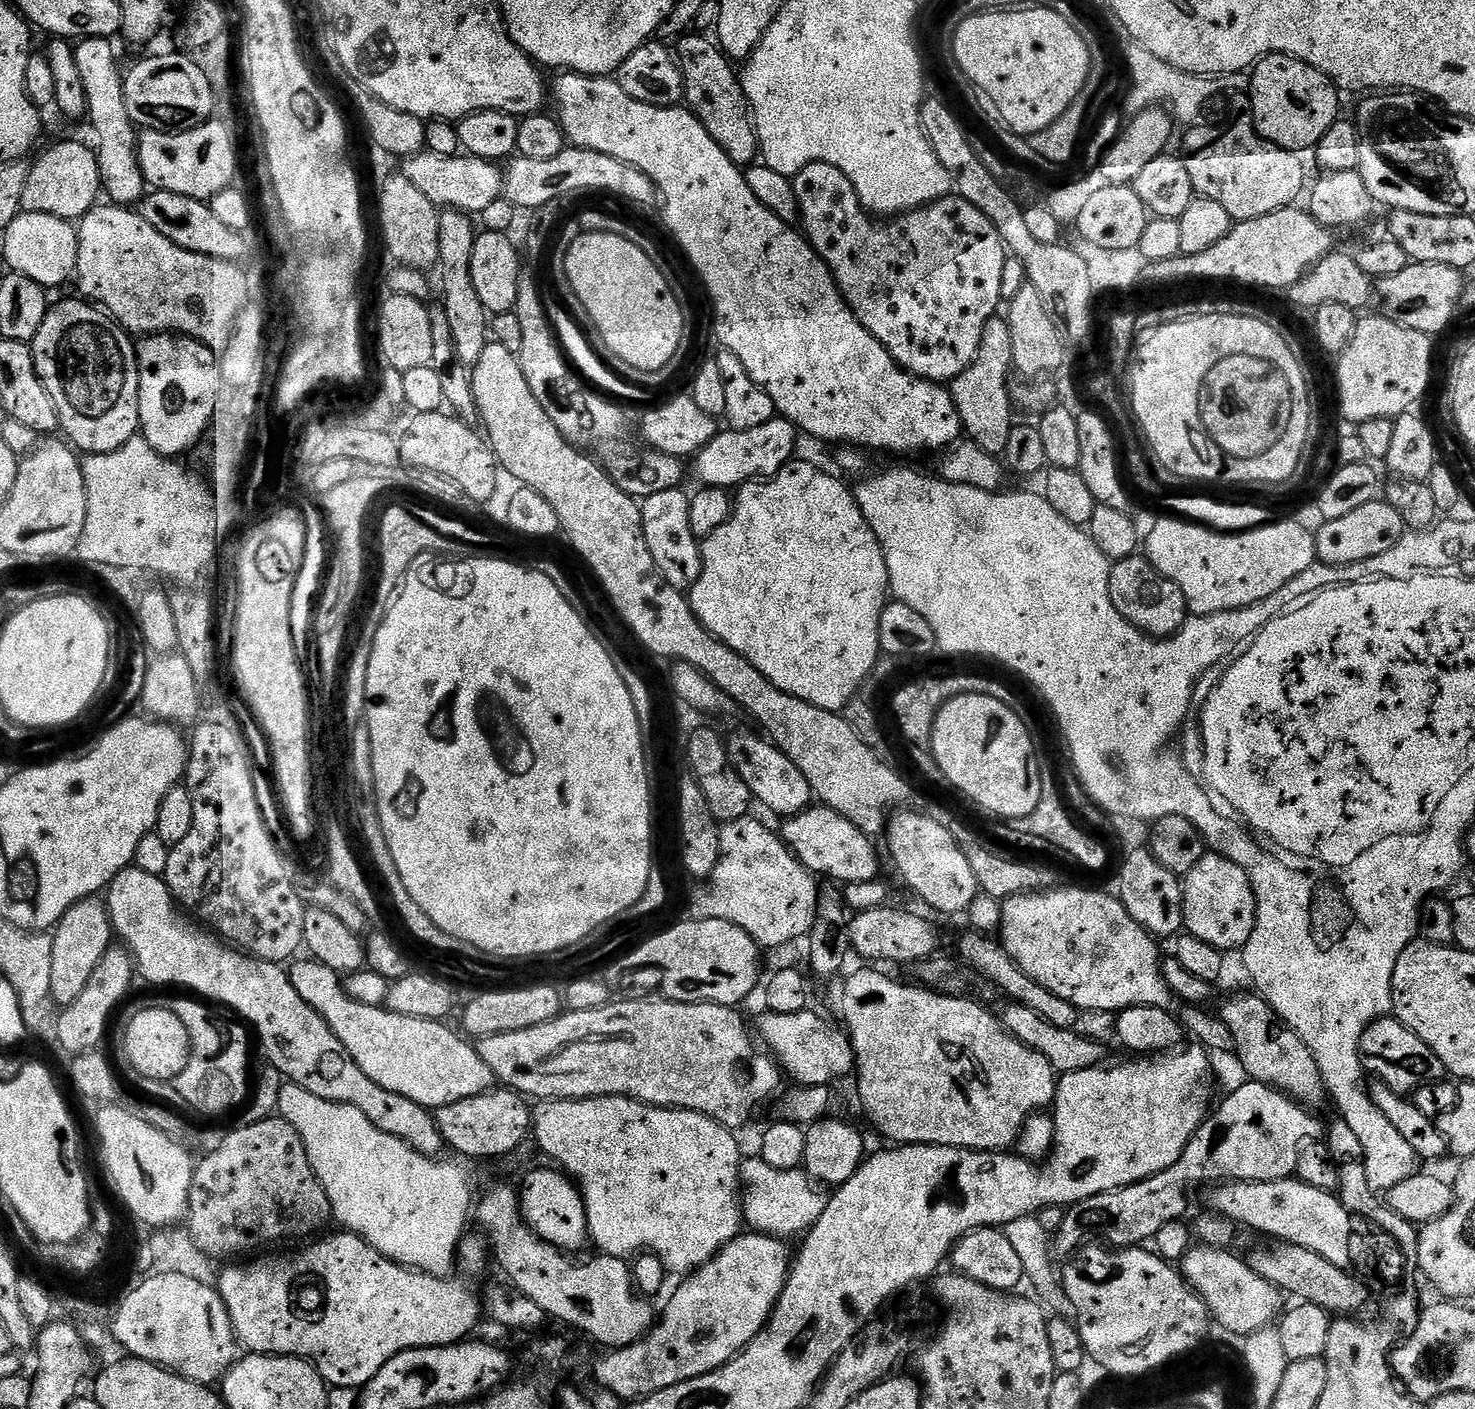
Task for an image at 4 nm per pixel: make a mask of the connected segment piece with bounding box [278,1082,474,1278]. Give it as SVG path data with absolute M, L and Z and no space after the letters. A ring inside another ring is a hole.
M291 1082L282 1086L278 1116L298 1130L298 1138L302 1138L302 1146L306 1146L306 1158L310 1158L310 1166L318 1182L322 1182L326 1198L330 1198L332 1215L341 1229L361 1236L378 1250L378 1254L403 1268L414 1268L417 1272L441 1278L453 1275L452 1267L455 1269L458 1264L460 1242L466 1236L464 1227L468 1220L470 1224L470 1213L474 1208L472 1180L462 1165L455 1164L460 1162L424 1156L406 1142L394 1138L394 1134L378 1130L362 1110L318 1098L318 1094L310 1094L310 1090Z

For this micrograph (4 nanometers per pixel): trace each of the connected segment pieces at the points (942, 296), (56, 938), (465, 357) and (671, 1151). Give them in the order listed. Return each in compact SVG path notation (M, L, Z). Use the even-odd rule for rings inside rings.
M826 162L808 164L792 180L792 189L796 195L799 223L801 225L804 223L803 235L811 244L812 249L820 255L821 260L826 262L836 283L836 288L850 306L852 313L858 318L858 322L862 322L862 326L866 326L866 330L870 330L870 334L874 334L874 338L878 338L878 342L882 342L882 346L886 346L886 350L896 359L897 364L905 372L915 376L917 380L933 380L935 384L942 385L956 380L958 374L962 374L962 370L966 370L970 366L970 362L974 362L974 358L978 354L978 346L982 342L982 330L986 326L986 322L990 322L990 318L997 315L999 308L996 307L999 305L1001 307L1002 304L1000 297L1002 294L1002 272L1010 256L998 230L994 230L994 222L990 222L990 218L986 218L986 214L982 214L982 210L978 210L978 206L970 206L970 202L963 200L959 194L943 196L933 204L925 204L923 208L914 208L911 212L877 222L860 205L860 199L850 178L846 178L846 174L842 174L842 170L838 170L838 166L830 166Z
M100 898L79 900L61 918L51 933L54 942L54 963L51 975L51 994L59 1007L69 1006L88 983L94 968L102 962L108 949L113 947L112 919L108 917L105 901Z
M448 210L440 217L438 250L440 259L440 288L444 291L442 307L446 318L450 318L450 334L454 334L454 350L461 364L471 366L482 358L482 350L490 343L490 313L482 306L478 290L470 278L470 254L478 235L471 215L455 210ZM472 224L473 228L472 229Z
M595 1096L594 1098L586 1098L585 1100L541 1100L532 1108L532 1126L530 1129L531 1135L536 1136L536 1144L549 1156L553 1165L559 1166L575 1183L578 1185L581 1196L584 1197L584 1209L588 1215L588 1235L593 1245L597 1244L599 1251L606 1256L613 1256L614 1258L627 1261L629 1258L635 1257L637 1254L651 1253L651 1255L657 1256L658 1259L664 1264L665 1269L669 1273L677 1272L678 1275L687 1277L689 1274L699 1270L699 1268L706 1262L710 1262L716 1256L717 1252L723 1250L725 1244L729 1244L730 1241L735 1240L737 1236L741 1235L742 1229L740 1228L744 1224L744 1212L748 1215L748 1224L753 1233L761 1236L773 1236L775 1240L782 1240L785 1242L792 1242L792 1239L803 1237L811 1228L816 1225L818 1218L822 1218L822 1210L826 1210L828 1201L830 1199L829 1193L825 1191L821 1185L817 1184L803 1167L795 1168L794 1170L774 1170L774 1166L770 1166L770 1162L761 1160L759 1158L753 1158L748 1160L744 1164L744 1208L740 1205L740 1144L736 1141L737 1133L730 1128L723 1128L715 1118L711 1116L704 1116L700 1112L685 1112L679 1108L655 1108L653 1104L643 1104L640 1100L632 1100L628 1096Z

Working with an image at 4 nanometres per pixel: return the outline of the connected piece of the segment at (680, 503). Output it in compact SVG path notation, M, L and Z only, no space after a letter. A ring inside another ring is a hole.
M680 488L666 489L660 494L642 500L644 514L644 537L650 550L650 558L654 558L654 566L678 591L687 593L698 582L702 574L702 558L700 557L701 541L690 530L690 496Z

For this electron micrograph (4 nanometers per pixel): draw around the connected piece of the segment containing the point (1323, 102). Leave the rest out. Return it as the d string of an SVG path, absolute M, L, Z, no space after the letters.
M1265 56L1259 64L1251 69L1252 109L1250 115L1256 126L1256 133L1264 140L1276 144L1297 154L1315 149L1320 140L1334 126L1336 120L1341 119L1340 96L1335 84L1328 80L1318 70L1314 70L1306 62L1296 60L1292 56Z

